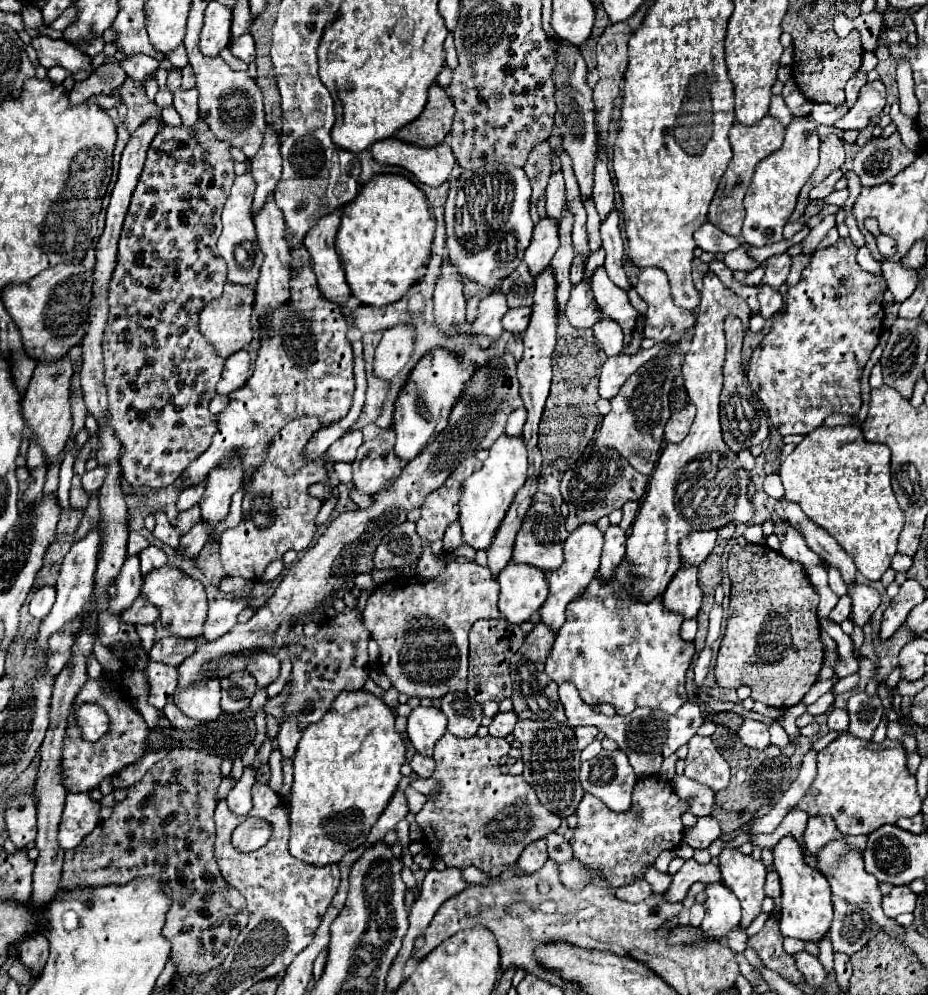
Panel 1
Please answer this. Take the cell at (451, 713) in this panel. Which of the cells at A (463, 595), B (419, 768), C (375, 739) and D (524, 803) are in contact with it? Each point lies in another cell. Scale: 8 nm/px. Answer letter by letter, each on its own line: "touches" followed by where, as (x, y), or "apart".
A: touches (453, 691)
B: apart
C: apart
D: touches (460, 737)

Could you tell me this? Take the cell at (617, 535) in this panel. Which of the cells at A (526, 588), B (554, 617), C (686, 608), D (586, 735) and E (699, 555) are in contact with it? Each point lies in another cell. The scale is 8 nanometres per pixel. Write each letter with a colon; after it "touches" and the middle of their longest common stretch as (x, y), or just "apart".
A: apart
B: touches (600, 555)
C: apart
D: apart
E: apart

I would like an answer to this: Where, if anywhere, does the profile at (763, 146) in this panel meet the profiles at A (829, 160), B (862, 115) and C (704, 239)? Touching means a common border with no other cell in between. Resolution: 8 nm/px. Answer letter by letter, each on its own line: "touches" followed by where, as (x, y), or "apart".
A: apart
B: apart
C: touches (722, 230)

